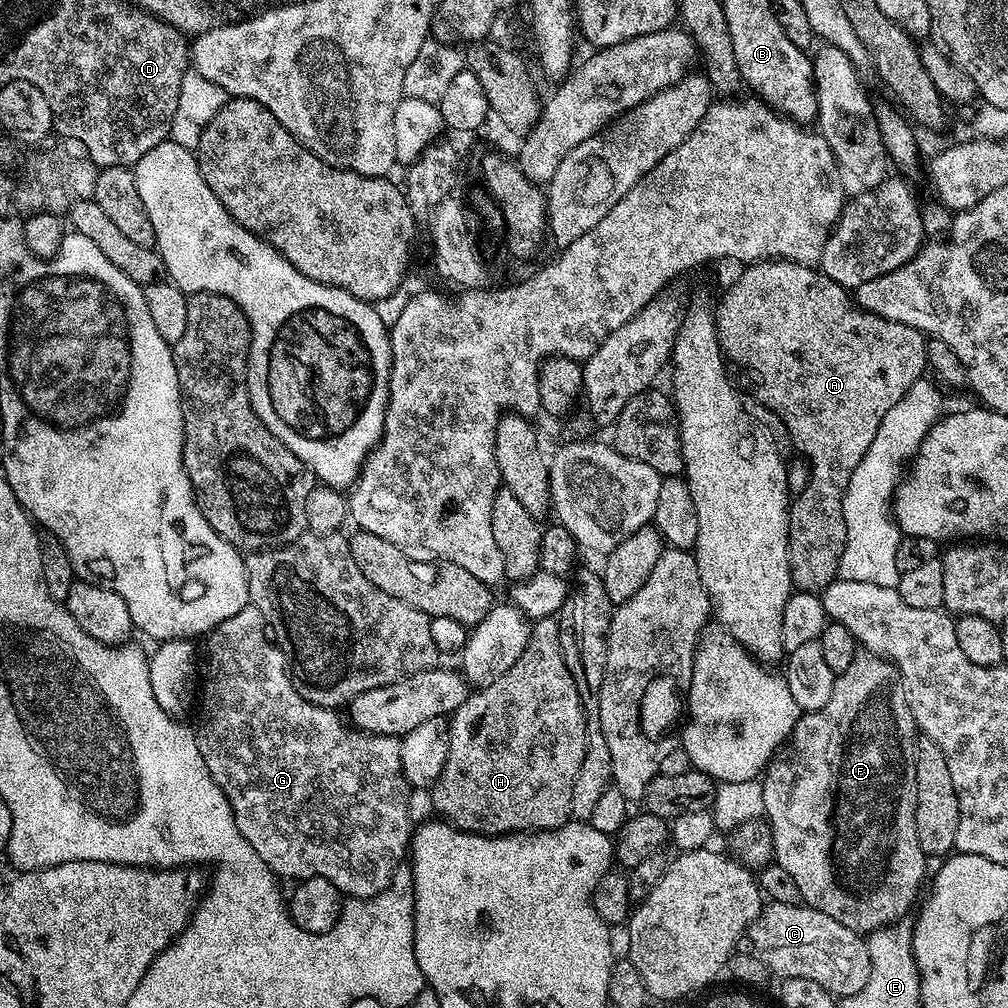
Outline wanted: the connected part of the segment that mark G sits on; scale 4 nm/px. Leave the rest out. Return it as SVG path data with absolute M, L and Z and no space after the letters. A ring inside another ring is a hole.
M254 607L243 608L234 614L234 618L226 618L218 627L207 633L208 640L208 669L203 669L204 689L198 692L198 708L200 704L200 728L195 729L196 741L200 747L202 758L214 778L214 782L226 794L232 807L234 822L246 838L250 846L254 846L254 854L266 862L266 866L275 872L277 877L289 876L292 882L299 882L311 876L321 876L330 882L345 897L354 900L365 900L371 896L382 894L392 885L392 879L397 870L405 863L410 852L410 841L414 831L412 812L408 809L410 785L402 770L402 754L400 740L394 736L379 736L369 732L361 732L353 728L351 723L337 709L323 708L312 704L295 686L293 677L288 676L289 661L283 652L276 647L266 631L260 618L260 611Z

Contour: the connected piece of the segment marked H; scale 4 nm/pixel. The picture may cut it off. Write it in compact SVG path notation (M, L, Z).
M549 618L547 620L537 620L532 624L532 636L528 640L526 650L494 682L490 682L486 687L473 691L458 706L458 710L451 713L450 723L448 725L448 753L446 754L446 766L442 766L442 774L431 785L433 809L447 823L453 824L461 832L476 832L480 836L507 836L510 832L538 832L549 828L557 828L567 824L572 811L570 810L570 794L574 794L574 778L578 778L578 770L582 766L582 758L588 749L588 720L584 717L584 707L578 694L578 686L574 686L574 678L566 666L564 657L565 641L560 640L559 619Z

